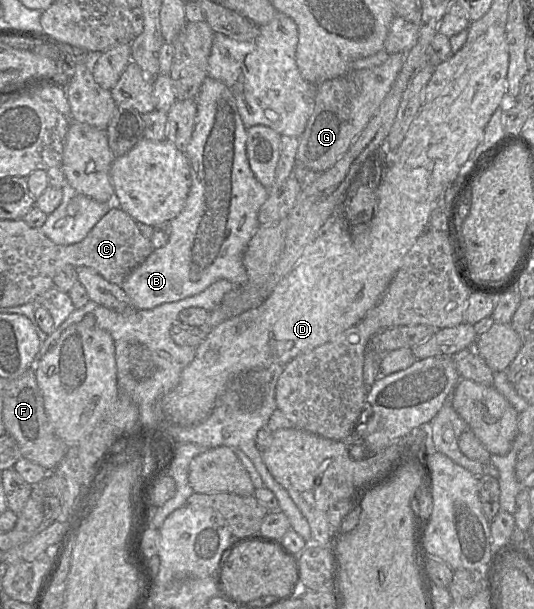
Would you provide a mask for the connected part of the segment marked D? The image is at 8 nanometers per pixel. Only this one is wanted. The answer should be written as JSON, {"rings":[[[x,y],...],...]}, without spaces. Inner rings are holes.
{"rings":[[[494,23],[474,41],[470,54],[440,96],[421,107],[400,146],[390,150],[388,169],[383,181],[377,185],[372,219],[365,225],[351,226],[343,214],[336,213],[330,217],[292,270],[260,306],[206,330],[205,338],[196,347],[194,360],[182,370],[179,384],[161,398],[161,409],[168,421],[179,426],[200,423],[210,415],[217,398],[234,376],[274,364],[285,365],[295,357],[333,340],[361,320],[381,300],[381,294],[387,290],[405,255],[428,229],[430,215],[437,207],[440,195],[455,180],[470,153],[482,140],[493,113],[506,102],[508,64],[505,23]],[[208,352],[215,353],[213,363],[205,359]]]}

